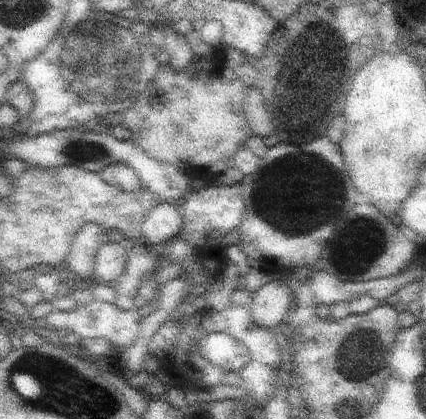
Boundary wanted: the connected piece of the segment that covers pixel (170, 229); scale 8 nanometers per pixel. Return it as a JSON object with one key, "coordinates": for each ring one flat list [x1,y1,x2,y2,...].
{"coordinates":[[164,201,146,216,141,229,142,241,152,247,162,245,174,239,182,231,183,221,180,203]]}

